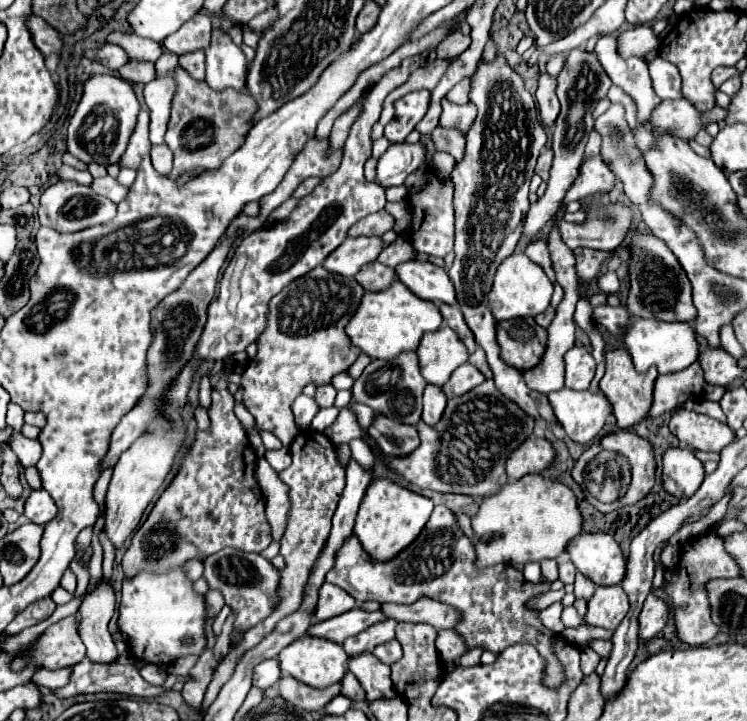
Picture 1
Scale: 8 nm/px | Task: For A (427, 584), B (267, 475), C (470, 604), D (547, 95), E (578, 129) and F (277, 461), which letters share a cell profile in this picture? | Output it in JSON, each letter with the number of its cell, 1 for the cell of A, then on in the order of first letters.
{"A":1,"B":2,"C":1,"D":3,"E":4,"F":5}

